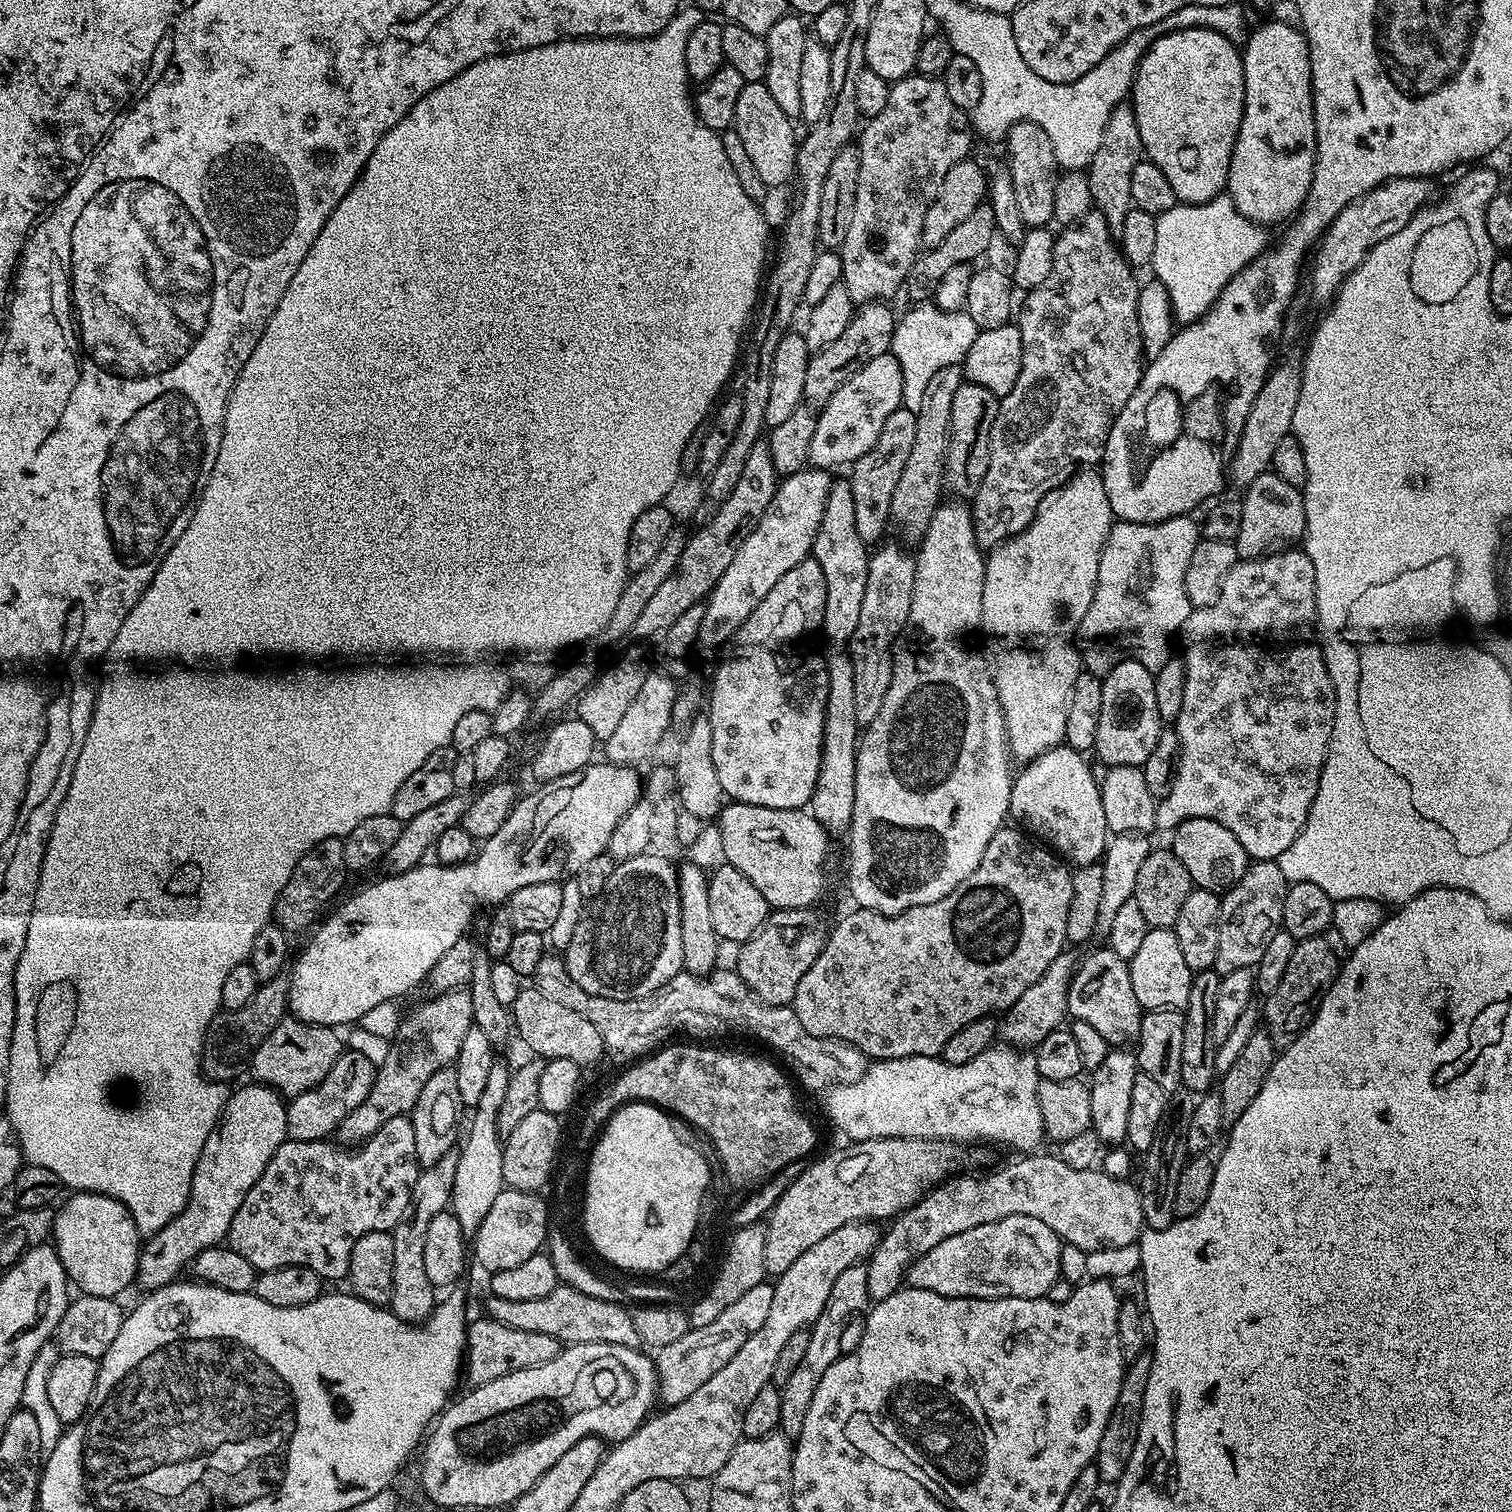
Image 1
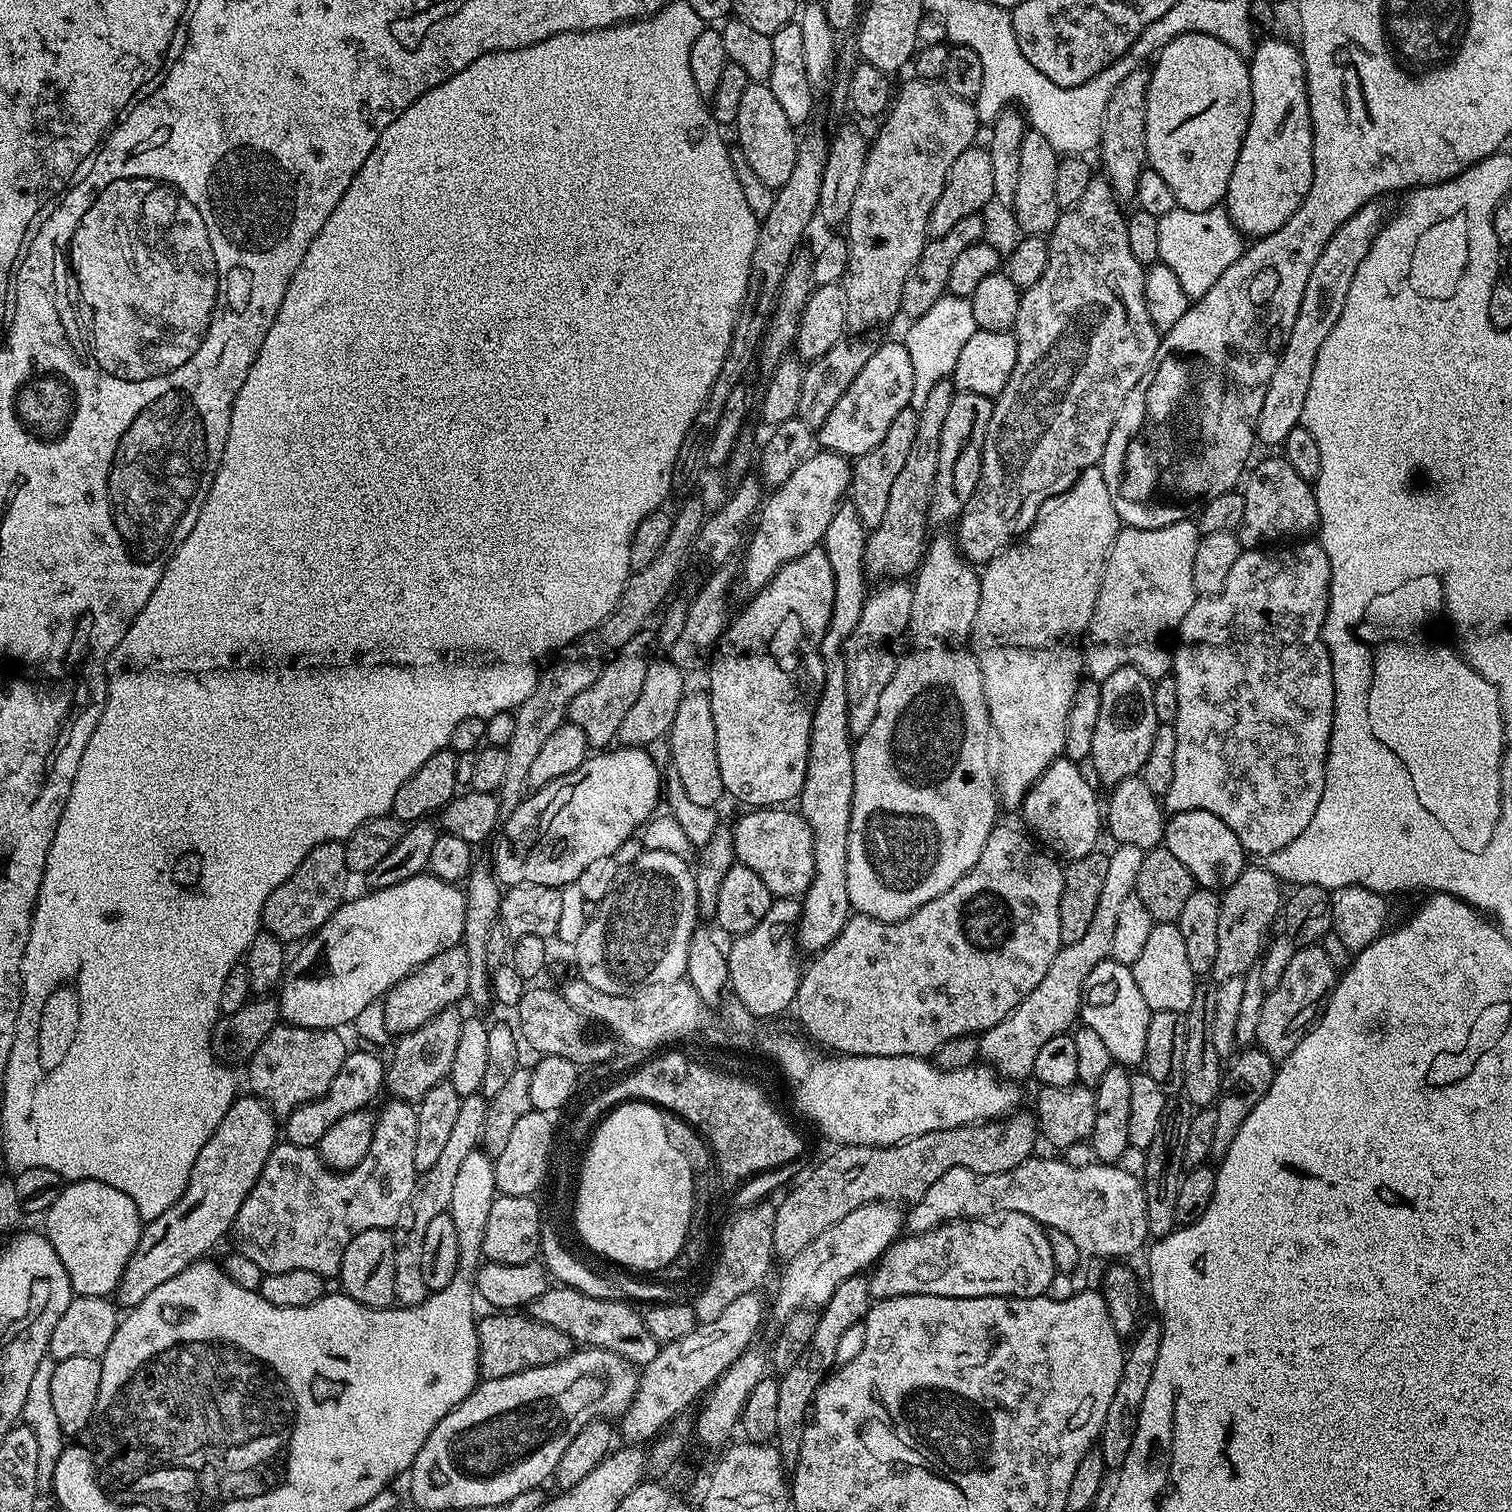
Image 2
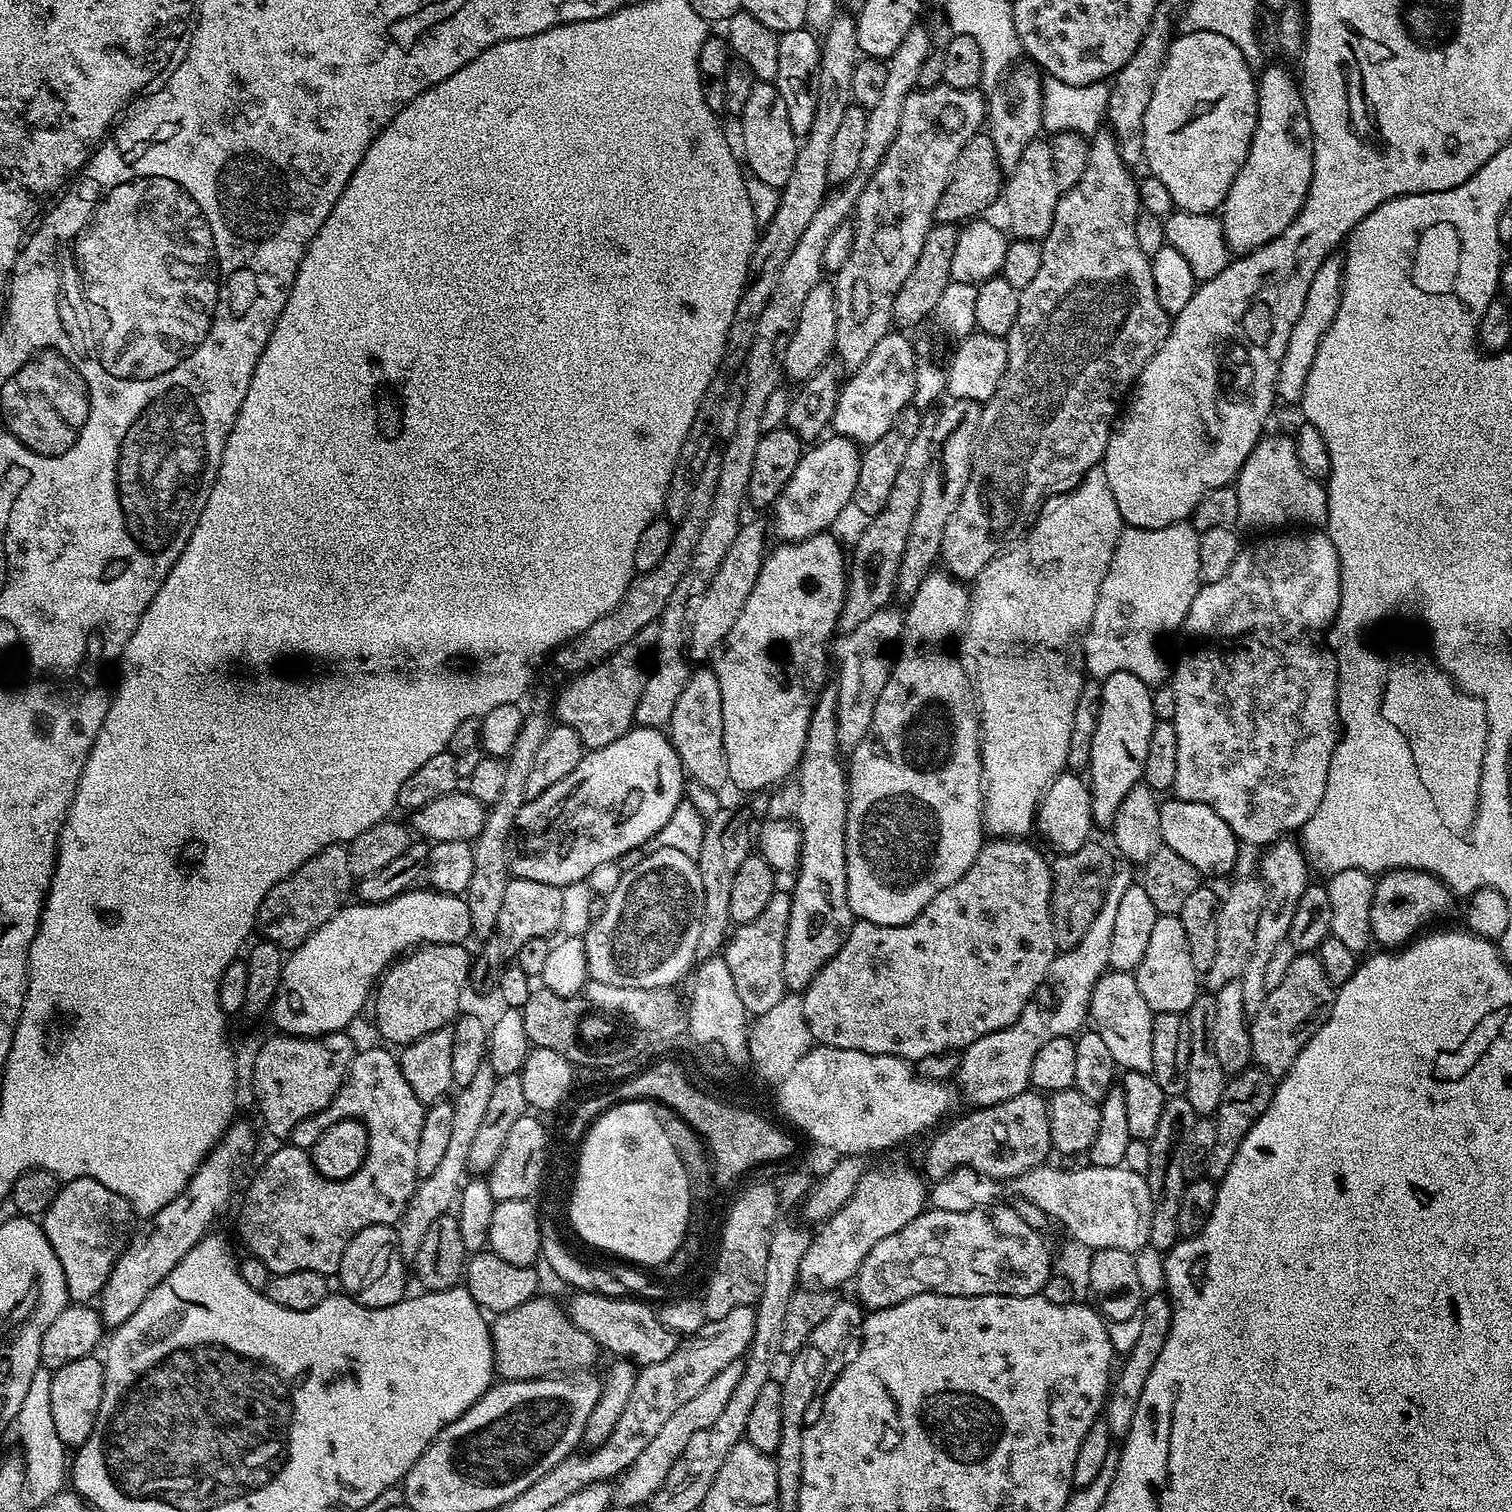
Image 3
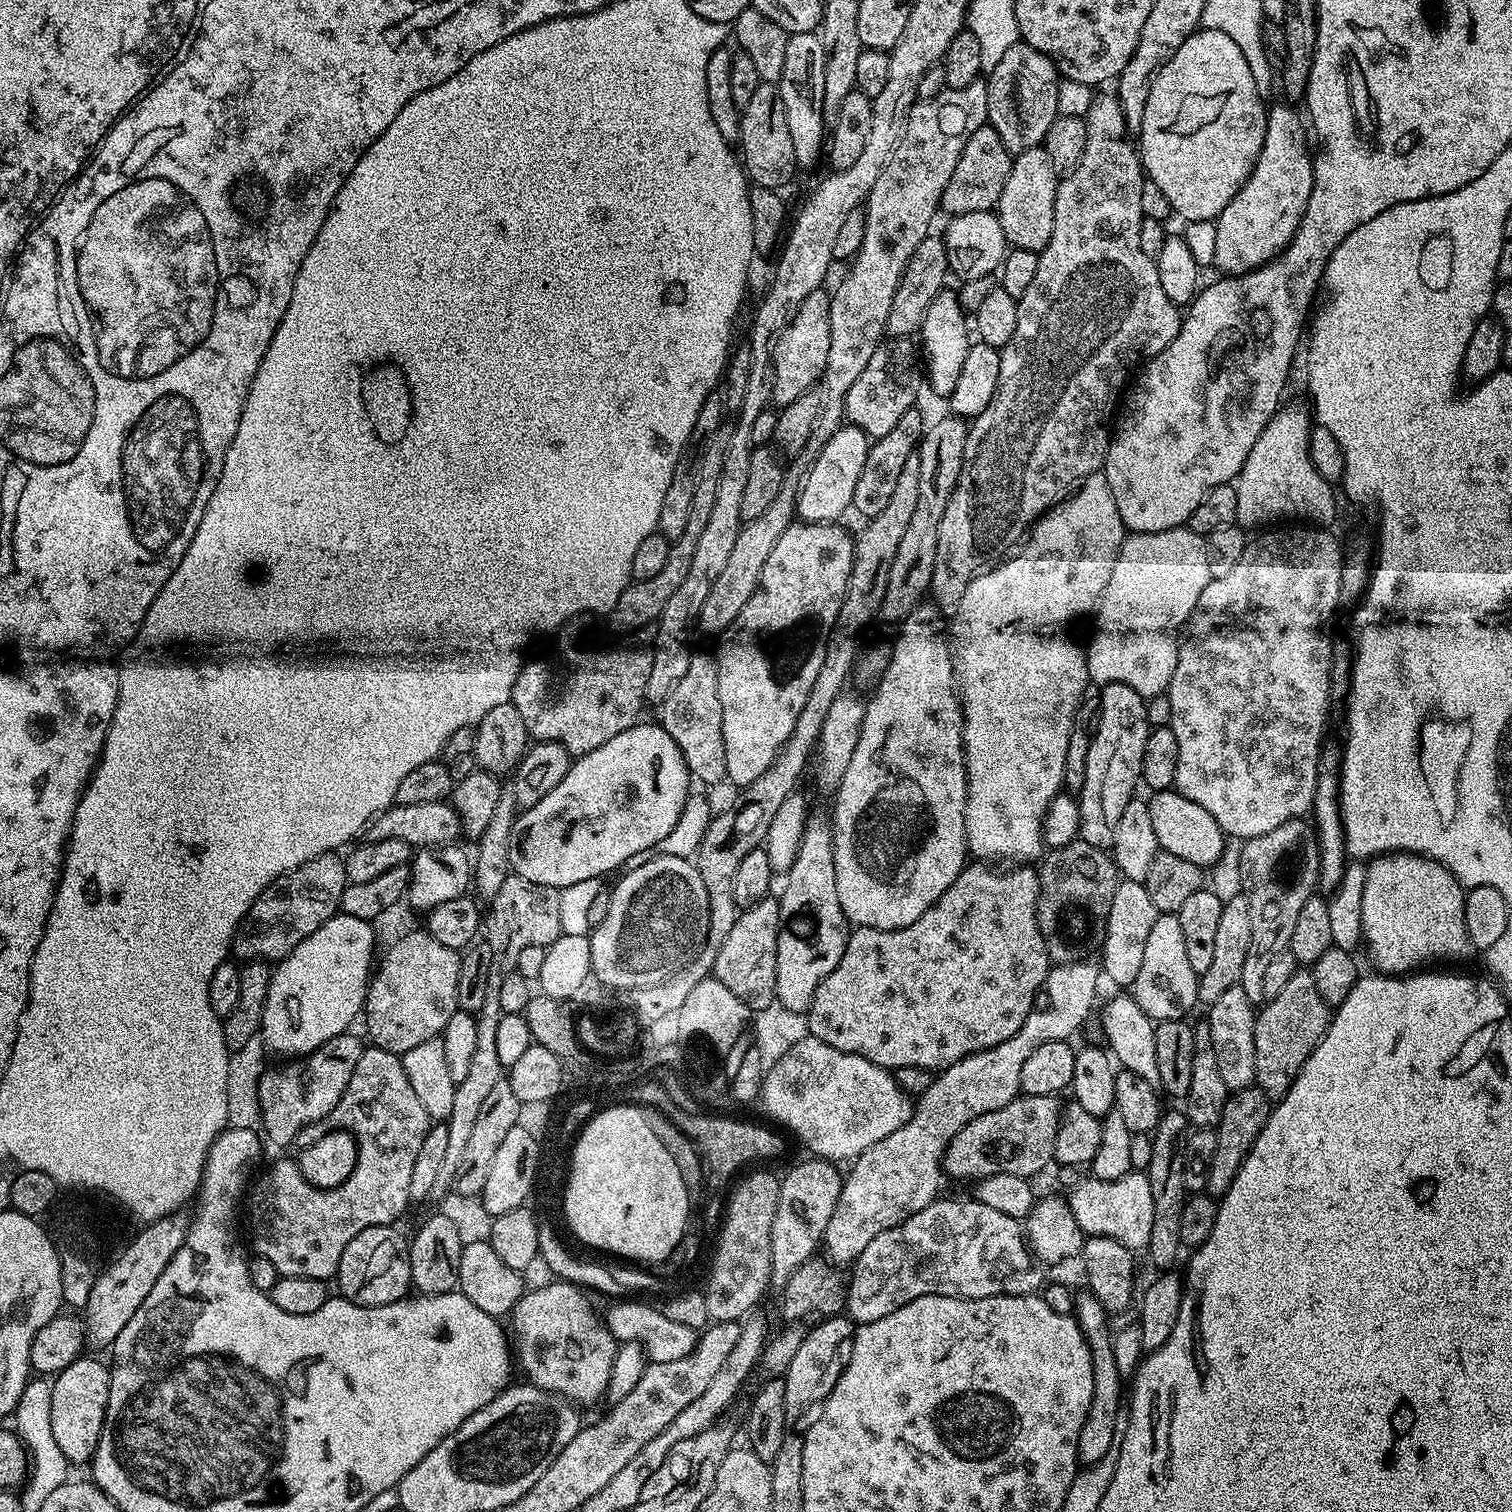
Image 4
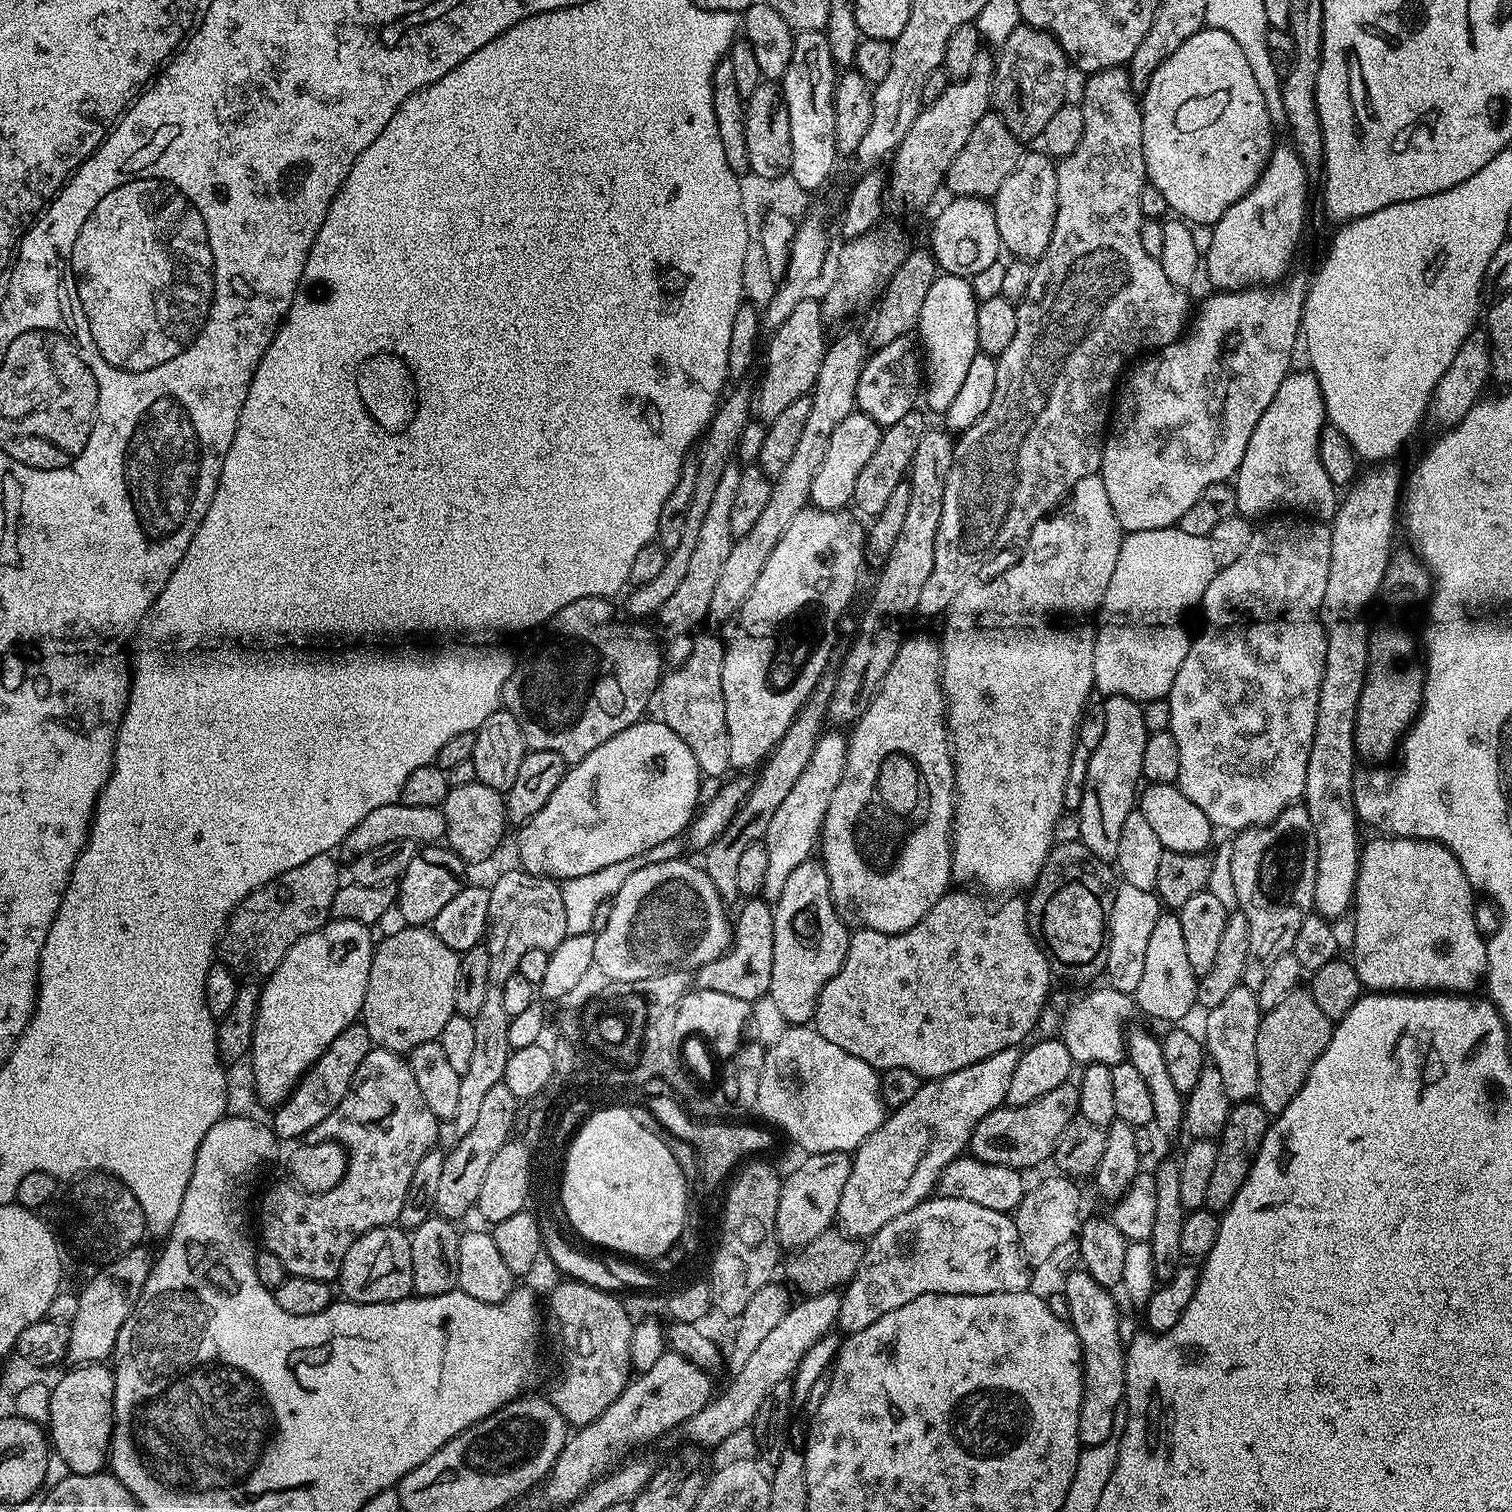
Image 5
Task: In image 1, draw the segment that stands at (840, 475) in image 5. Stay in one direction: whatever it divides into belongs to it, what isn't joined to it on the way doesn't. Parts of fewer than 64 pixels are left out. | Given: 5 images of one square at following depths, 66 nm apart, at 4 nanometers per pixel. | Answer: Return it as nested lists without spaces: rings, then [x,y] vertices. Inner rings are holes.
[[[807,467],[793,476],[783,477],[777,483],[774,498],[766,506],[766,514],[754,526],[754,530],[738,546],[734,562],[726,566],[726,574],[718,578],[714,590],[708,595],[704,618],[700,623],[699,643],[708,648],[727,645],[736,631],[743,626],[752,611],[774,590],[782,574],[794,570],[798,562],[812,555],[812,543],[822,522],[822,510],[826,510],[826,498],[830,498],[834,480],[825,469]]]

